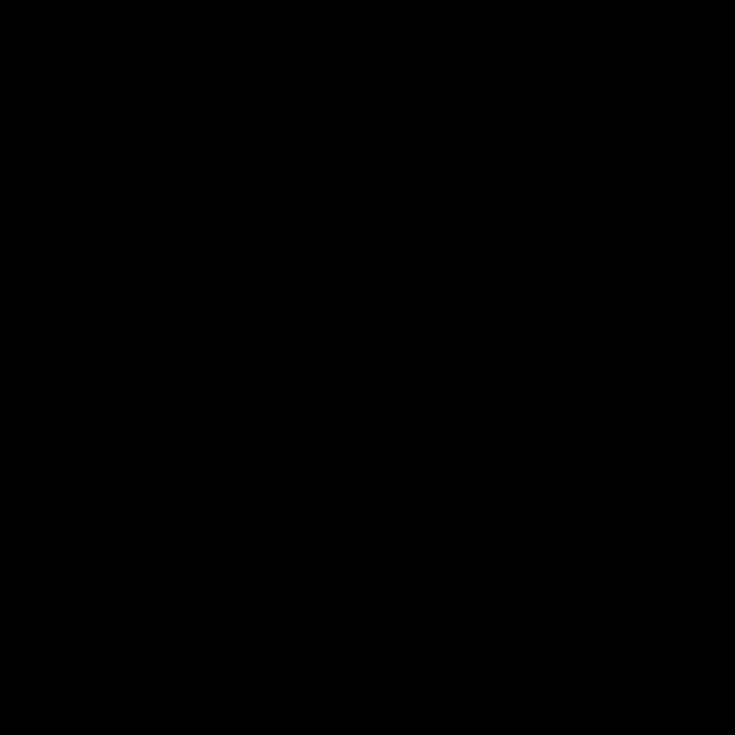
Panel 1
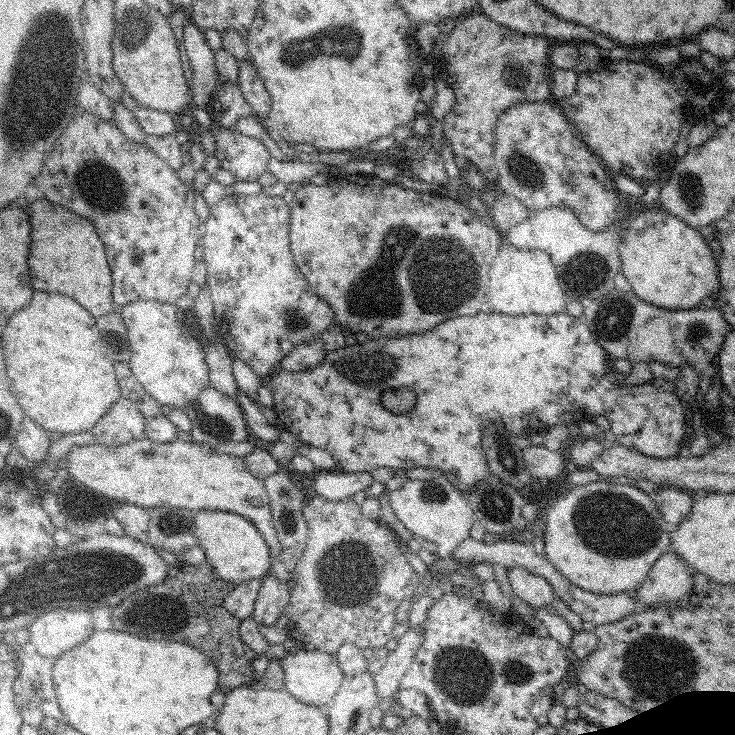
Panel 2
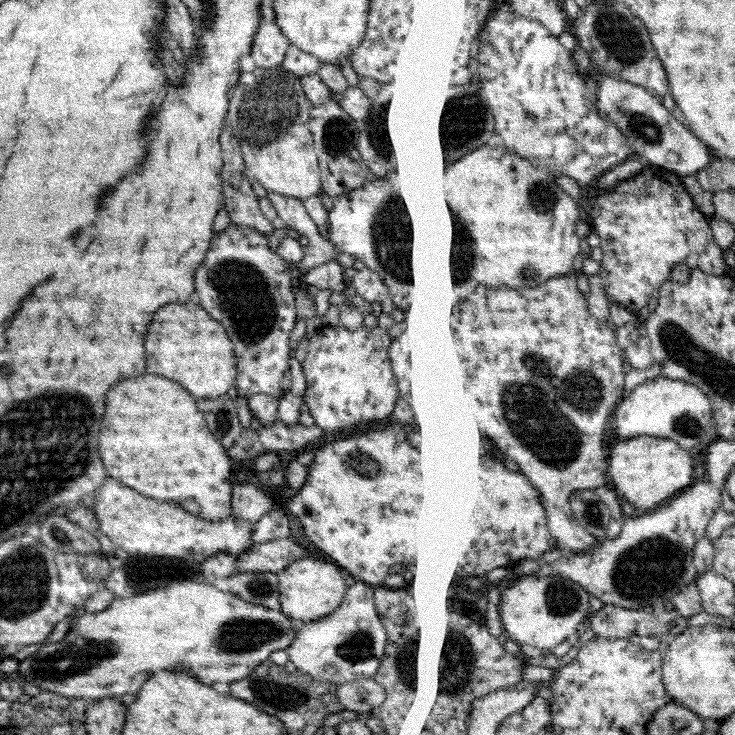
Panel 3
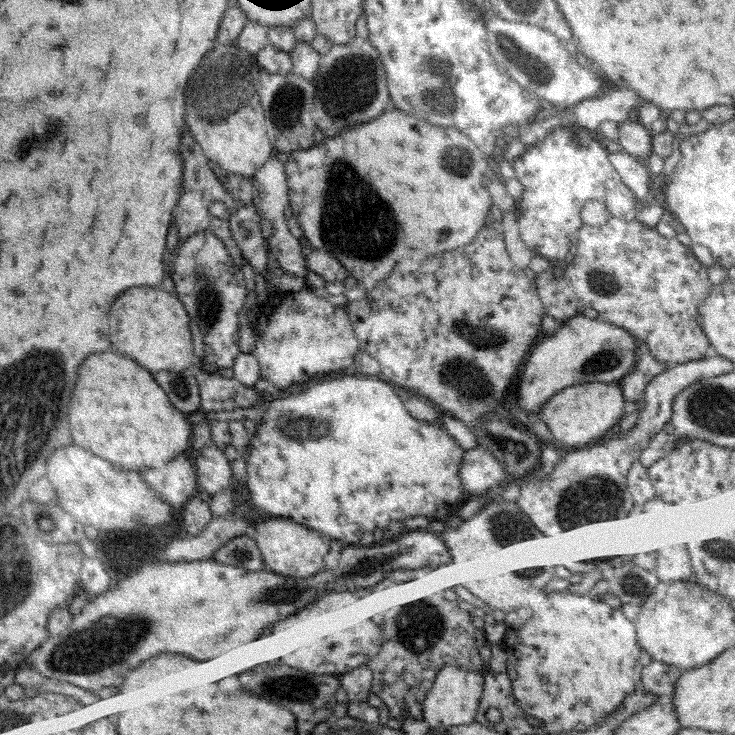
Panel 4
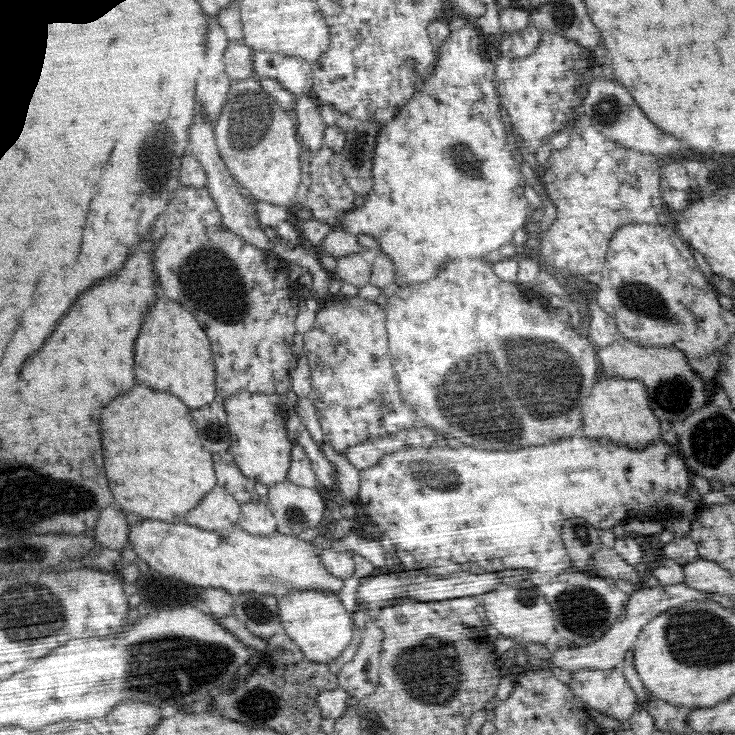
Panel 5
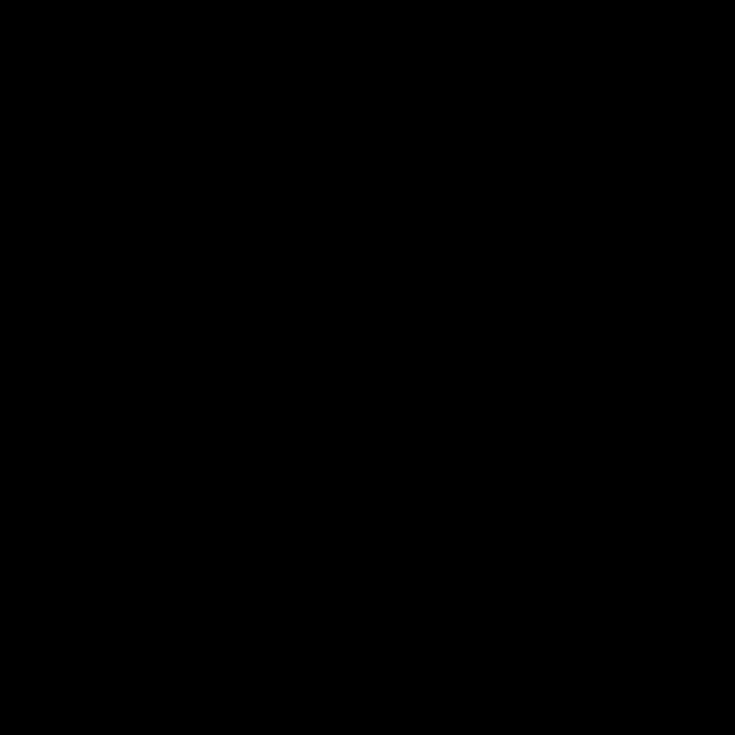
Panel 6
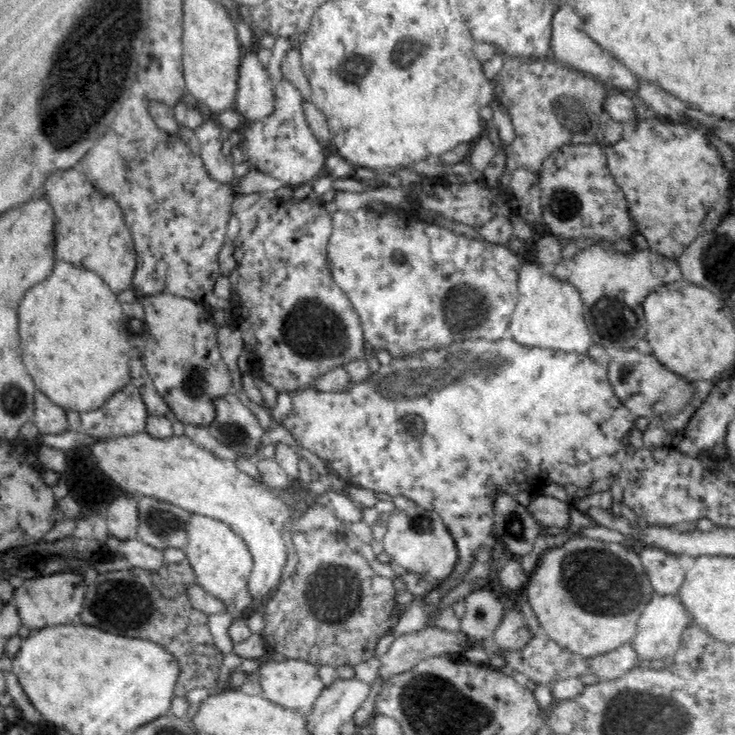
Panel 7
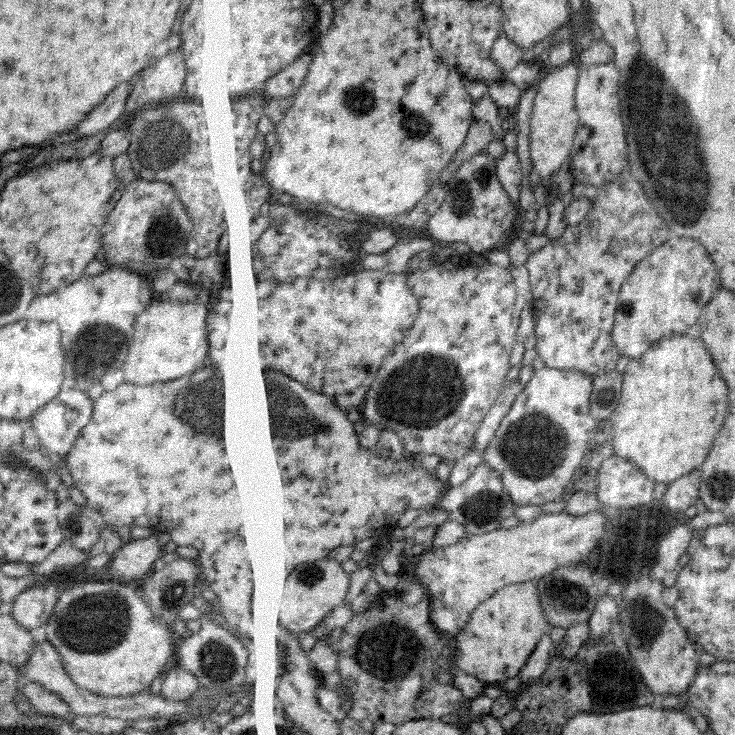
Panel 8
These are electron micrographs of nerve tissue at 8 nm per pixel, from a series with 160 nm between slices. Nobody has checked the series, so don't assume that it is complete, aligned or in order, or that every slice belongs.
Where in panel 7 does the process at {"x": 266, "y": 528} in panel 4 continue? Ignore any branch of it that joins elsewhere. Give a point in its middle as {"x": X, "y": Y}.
{"x": 221, "y": 561}

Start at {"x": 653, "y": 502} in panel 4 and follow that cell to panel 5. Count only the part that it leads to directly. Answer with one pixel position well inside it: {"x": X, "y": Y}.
{"x": 705, "y": 576}

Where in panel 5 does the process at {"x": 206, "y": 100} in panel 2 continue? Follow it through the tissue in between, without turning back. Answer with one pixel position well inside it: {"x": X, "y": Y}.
{"x": 310, "y": 126}

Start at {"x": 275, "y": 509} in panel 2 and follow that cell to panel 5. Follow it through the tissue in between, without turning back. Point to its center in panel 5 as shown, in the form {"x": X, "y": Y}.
{"x": 361, "y": 677}

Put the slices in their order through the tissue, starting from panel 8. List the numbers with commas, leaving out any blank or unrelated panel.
8, 7, 2, 5, 3, 4

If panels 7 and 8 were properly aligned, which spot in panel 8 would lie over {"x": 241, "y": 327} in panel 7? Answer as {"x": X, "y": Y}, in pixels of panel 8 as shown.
{"x": 489, "y": 391}

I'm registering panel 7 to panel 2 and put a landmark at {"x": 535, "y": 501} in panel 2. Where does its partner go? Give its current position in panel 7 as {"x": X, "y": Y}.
{"x": 536, "y": 546}

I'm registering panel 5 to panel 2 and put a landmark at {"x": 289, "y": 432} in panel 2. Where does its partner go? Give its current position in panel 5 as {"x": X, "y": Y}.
{"x": 371, "y": 531}

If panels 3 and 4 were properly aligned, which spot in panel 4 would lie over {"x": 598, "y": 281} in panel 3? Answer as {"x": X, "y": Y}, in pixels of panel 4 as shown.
{"x": 507, "y": 228}

